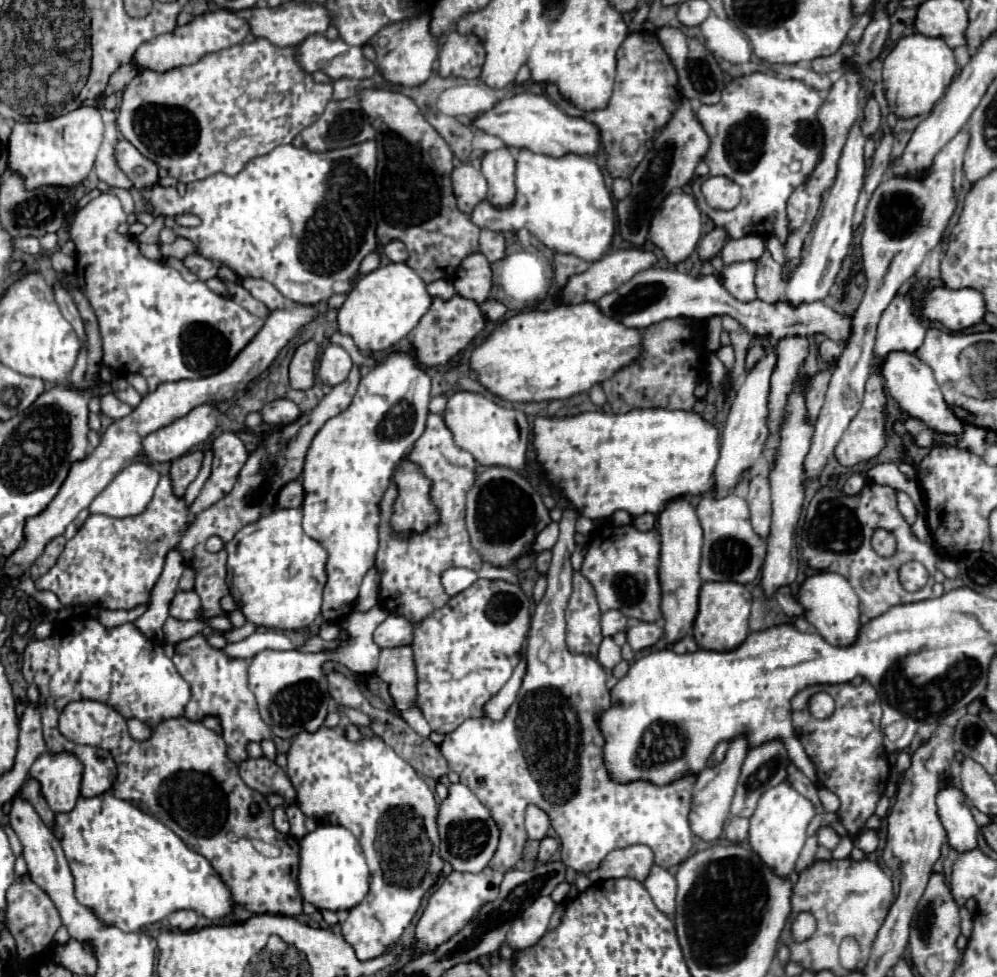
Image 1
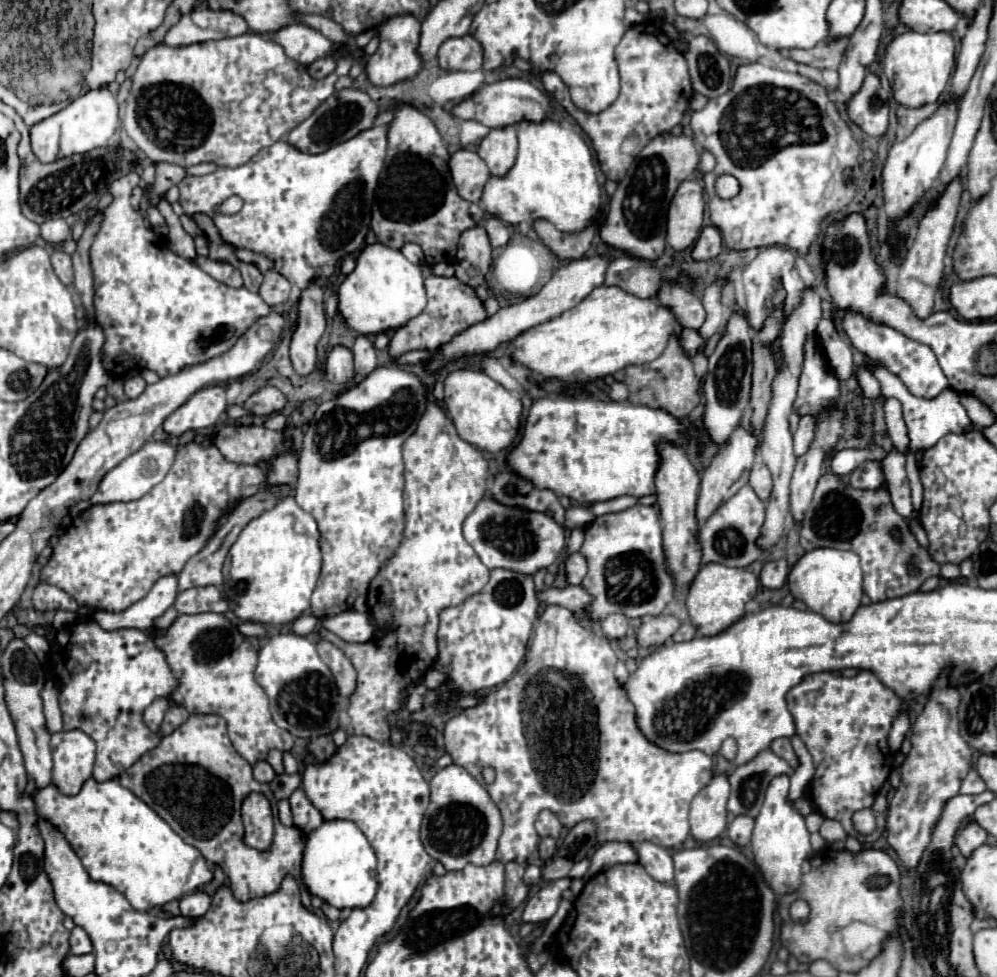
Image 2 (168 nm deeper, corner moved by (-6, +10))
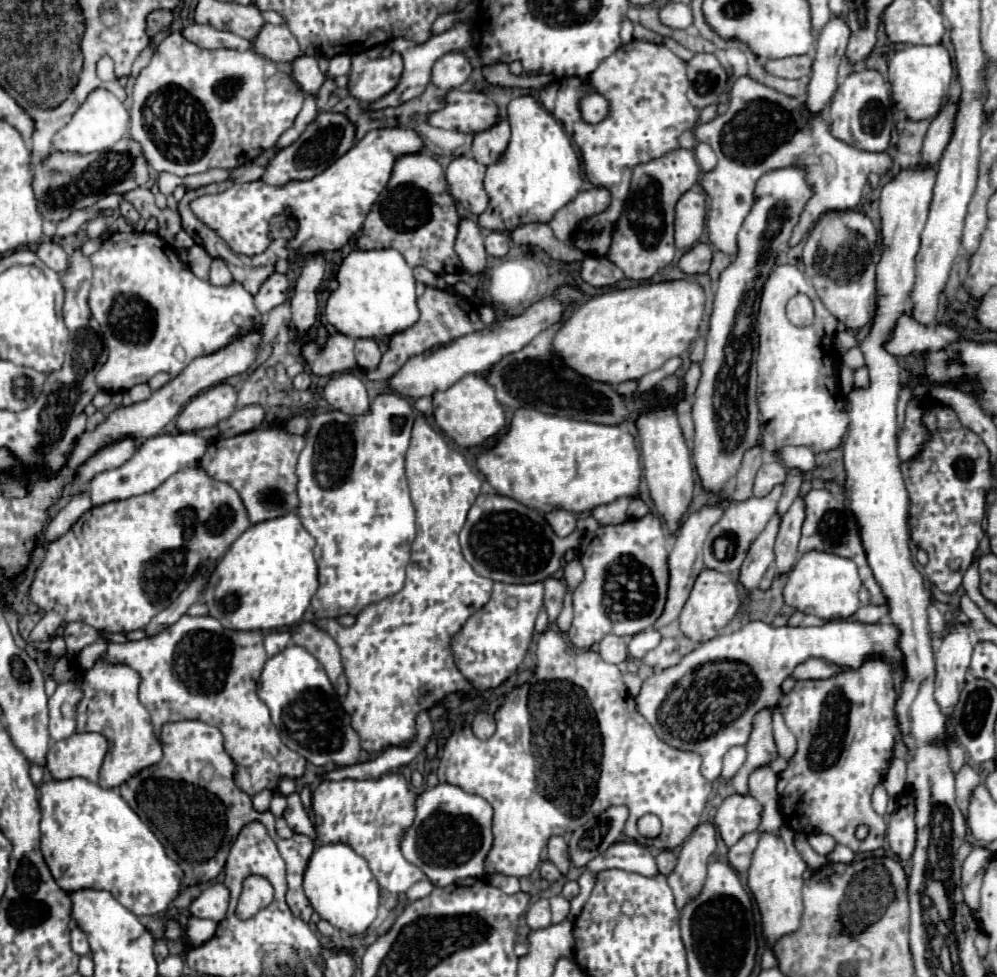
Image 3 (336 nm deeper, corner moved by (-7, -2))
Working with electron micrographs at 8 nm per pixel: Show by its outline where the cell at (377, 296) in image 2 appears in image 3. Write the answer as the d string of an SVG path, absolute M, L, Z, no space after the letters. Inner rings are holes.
M394 248L350 252L338 268L336 282L338 288L330 294L324 316L340 334L350 338L382 338L402 332L418 320L416 280L412 268Z

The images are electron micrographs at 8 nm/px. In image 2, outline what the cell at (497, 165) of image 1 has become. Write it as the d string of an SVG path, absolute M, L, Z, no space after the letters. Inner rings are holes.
M513 126L491 130L479 144L477 154L487 162L491 176L505 176L517 158L517 130Z

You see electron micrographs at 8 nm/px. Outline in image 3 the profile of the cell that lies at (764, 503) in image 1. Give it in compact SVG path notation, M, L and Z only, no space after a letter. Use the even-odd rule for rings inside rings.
M766 460L754 480L754 496L766 496L776 484L782 484L786 480L786 470L776 460Z

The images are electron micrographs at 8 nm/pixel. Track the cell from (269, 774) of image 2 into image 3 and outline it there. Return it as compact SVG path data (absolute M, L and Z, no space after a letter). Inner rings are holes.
M264 790L264 792L260 792L260 794L256 794L256 796L252 798L252 806L254 806L254 810L258 810L258 812L266 812L268 806L270 806L270 800L272 800L272 792L270 792L270 790Z

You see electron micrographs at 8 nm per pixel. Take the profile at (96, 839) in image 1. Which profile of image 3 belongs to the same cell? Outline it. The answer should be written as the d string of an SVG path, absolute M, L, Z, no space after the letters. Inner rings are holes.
M86 778L48 780L39 786L39 806L40 849L54 880L62 890L66 892L78 892L86 888L106 890L114 894L114 898L136 916L164 912L166 906L180 894L182 890L180 866L174 860L166 858L164 846L114 788L100 788L96 782L90 782Z

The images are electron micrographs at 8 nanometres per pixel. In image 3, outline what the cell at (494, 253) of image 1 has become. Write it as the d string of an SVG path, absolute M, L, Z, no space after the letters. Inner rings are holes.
M490 232L484 240L484 246L486 246L486 252L490 256L506 256L508 254L508 248L510 248L510 236L506 232Z

